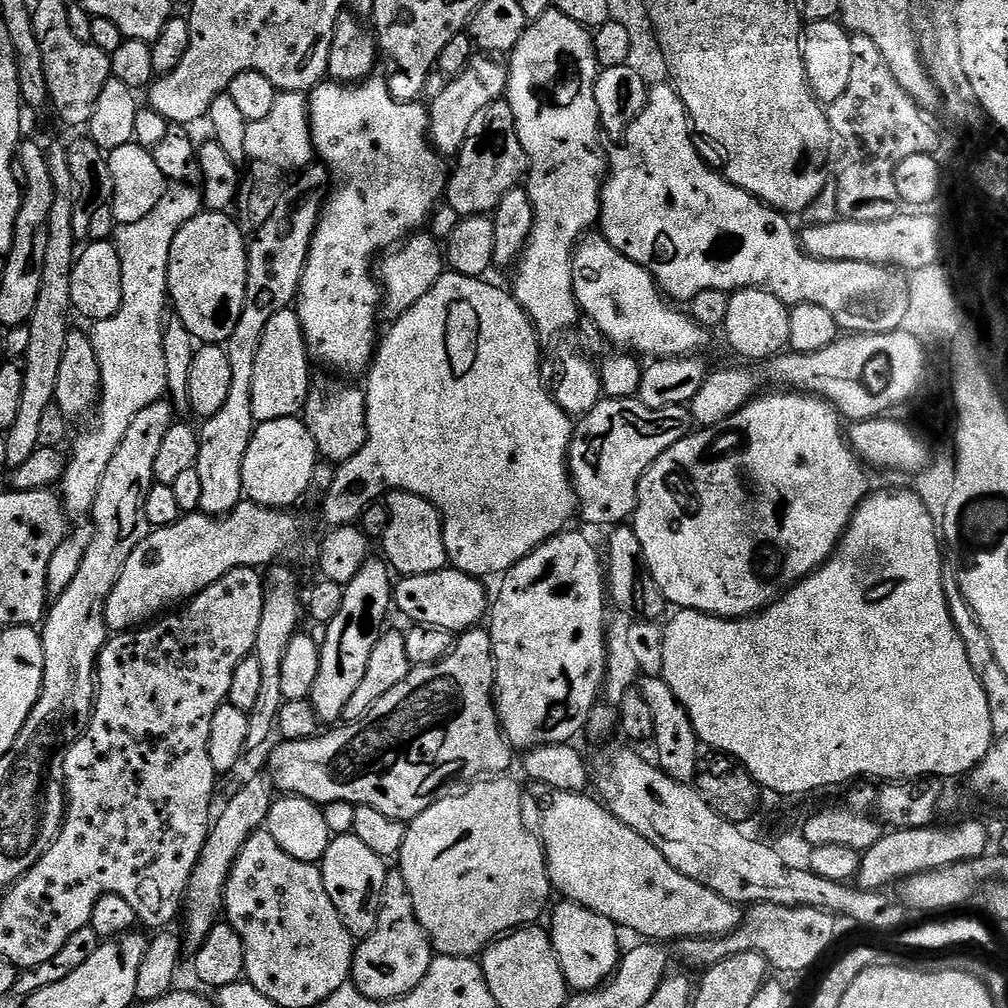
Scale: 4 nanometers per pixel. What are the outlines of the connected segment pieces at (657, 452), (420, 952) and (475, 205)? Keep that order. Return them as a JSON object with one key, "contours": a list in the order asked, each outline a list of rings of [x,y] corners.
{"contours":[[[[635,397],[602,398],[575,423],[568,450],[569,479],[581,518],[605,528],[629,521],[635,515],[636,490],[645,470],[670,446],[687,439],[693,426],[691,411],[683,405],[654,410]]],[[[389,871],[382,886],[376,928],[355,945],[351,979],[369,1000],[401,1000],[420,985],[422,978],[426,978],[433,959],[432,943],[414,914],[414,904],[410,902],[404,879],[399,871]]],[[[507,99],[495,100],[482,113],[474,131],[468,135],[466,142],[460,148],[459,156],[455,157],[456,169],[451,169],[446,189],[446,202],[454,210],[458,210],[461,218],[466,216],[488,216],[495,213],[498,202],[510,194],[510,190],[521,187],[528,174],[528,155],[522,150],[522,142],[518,142],[518,130],[514,122],[514,114],[510,110]]]]}

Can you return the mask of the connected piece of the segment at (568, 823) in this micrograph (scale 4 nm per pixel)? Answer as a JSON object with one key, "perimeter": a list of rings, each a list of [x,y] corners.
{"perimeter":[[[558,792],[551,798],[544,817],[540,820],[538,835],[544,846],[548,863],[548,877],[564,900],[586,906],[617,929],[629,928],[648,942],[679,942],[697,938],[727,938],[740,926],[741,905],[724,900],[714,890],[686,878],[642,834],[630,830],[618,817],[612,815],[599,799],[578,792]]]}

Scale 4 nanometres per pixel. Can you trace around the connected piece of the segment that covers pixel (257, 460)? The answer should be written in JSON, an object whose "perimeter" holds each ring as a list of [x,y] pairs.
{"perimeter":[[[291,416],[265,424],[257,423],[250,438],[250,446],[246,450],[246,462],[242,462],[244,496],[251,503],[260,504],[264,508],[291,509],[291,504],[307,497],[310,478],[317,462],[314,438],[303,419]]]}

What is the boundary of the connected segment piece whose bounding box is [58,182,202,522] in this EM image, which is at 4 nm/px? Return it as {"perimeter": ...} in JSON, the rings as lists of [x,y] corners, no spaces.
{"perimeter":[[[188,182],[173,183],[162,194],[162,202],[158,202],[158,206],[154,206],[154,210],[150,210],[150,214],[146,214],[146,218],[141,218],[139,222],[133,224],[122,224],[117,227],[114,233],[114,243],[120,261],[122,262],[122,307],[118,310],[118,314],[114,314],[114,318],[109,320],[98,320],[91,325],[90,335],[92,338],[92,345],[94,346],[94,354],[98,354],[98,366],[100,367],[100,402],[98,405],[98,417],[100,421],[96,424],[96,429],[93,432],[84,432],[76,441],[73,439],[72,456],[70,452],[70,459],[64,467],[64,479],[58,485],[59,495],[62,497],[64,506],[64,515],[69,521],[79,522],[85,518],[91,517],[92,507],[96,501],[98,494],[98,486],[102,486],[102,474],[106,474],[106,466],[110,466],[110,458],[114,458],[114,450],[118,450],[118,442],[122,442],[122,438],[126,435],[126,429],[129,428],[130,422],[134,422],[134,417],[138,414],[138,410],[146,410],[146,406],[150,406],[150,402],[158,402],[165,399],[168,391],[168,383],[166,382],[166,358],[162,358],[162,334],[164,333],[164,326],[166,323],[166,315],[164,316],[164,307],[169,307],[170,301],[168,299],[168,267],[170,266],[170,246],[174,242],[174,238],[178,234],[178,230],[182,230],[182,226],[186,222],[190,222],[190,218],[197,216],[202,211],[202,192],[199,187],[193,186]]]}

